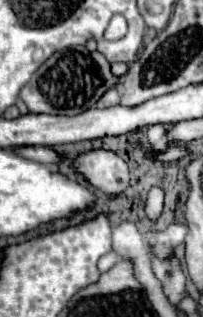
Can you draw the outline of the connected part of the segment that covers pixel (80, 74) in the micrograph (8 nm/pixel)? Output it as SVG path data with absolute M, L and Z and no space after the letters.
M74 46L64 52L54 52L22 88L20 98L34 114L80 114L94 108L98 98L118 84L110 72L110 62L100 52L88 52L86 46Z

